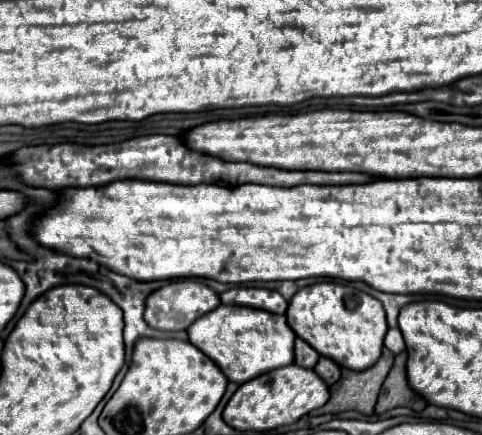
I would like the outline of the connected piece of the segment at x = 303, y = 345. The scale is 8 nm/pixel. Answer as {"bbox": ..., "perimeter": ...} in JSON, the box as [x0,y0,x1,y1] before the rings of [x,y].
{"bbox":[295,340,319,368],"perimeter":[[[295,340],[295,364],[301,366],[301,368],[313,368],[319,360],[319,354],[317,350],[313,350],[307,342],[303,340]]]}

